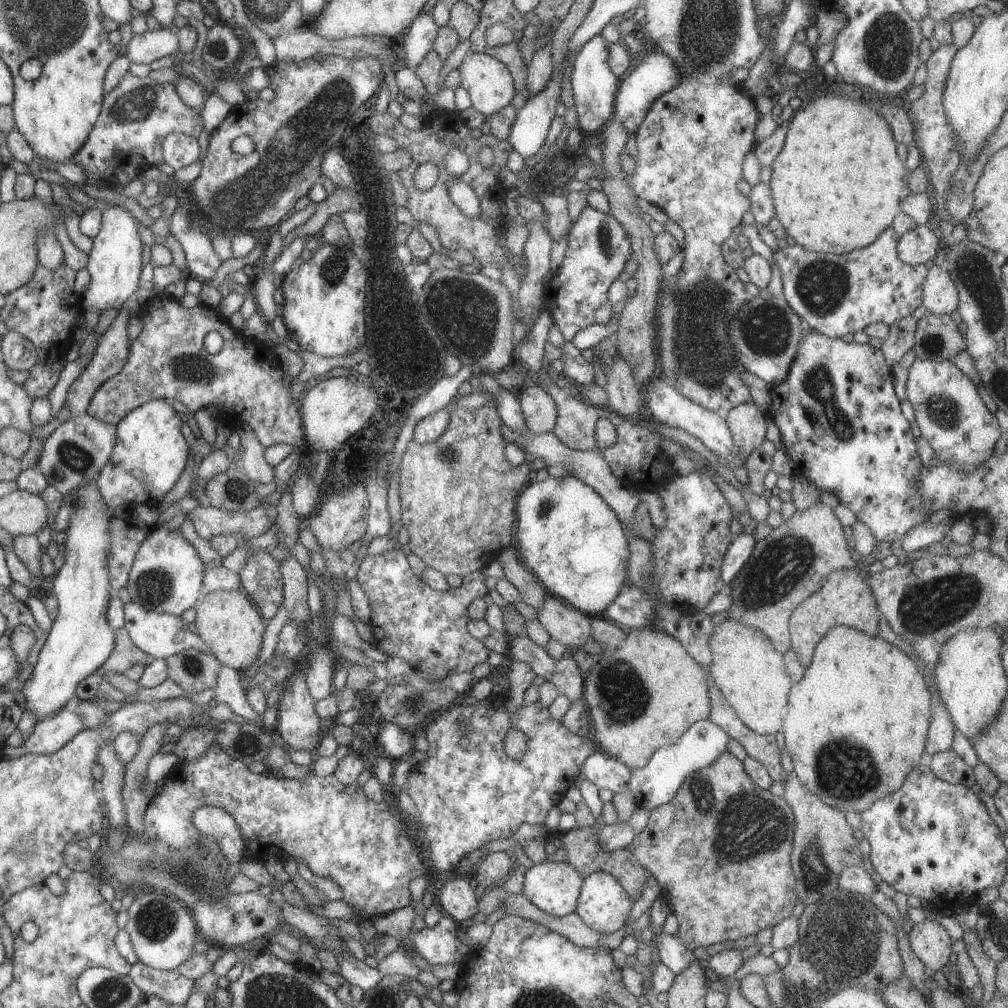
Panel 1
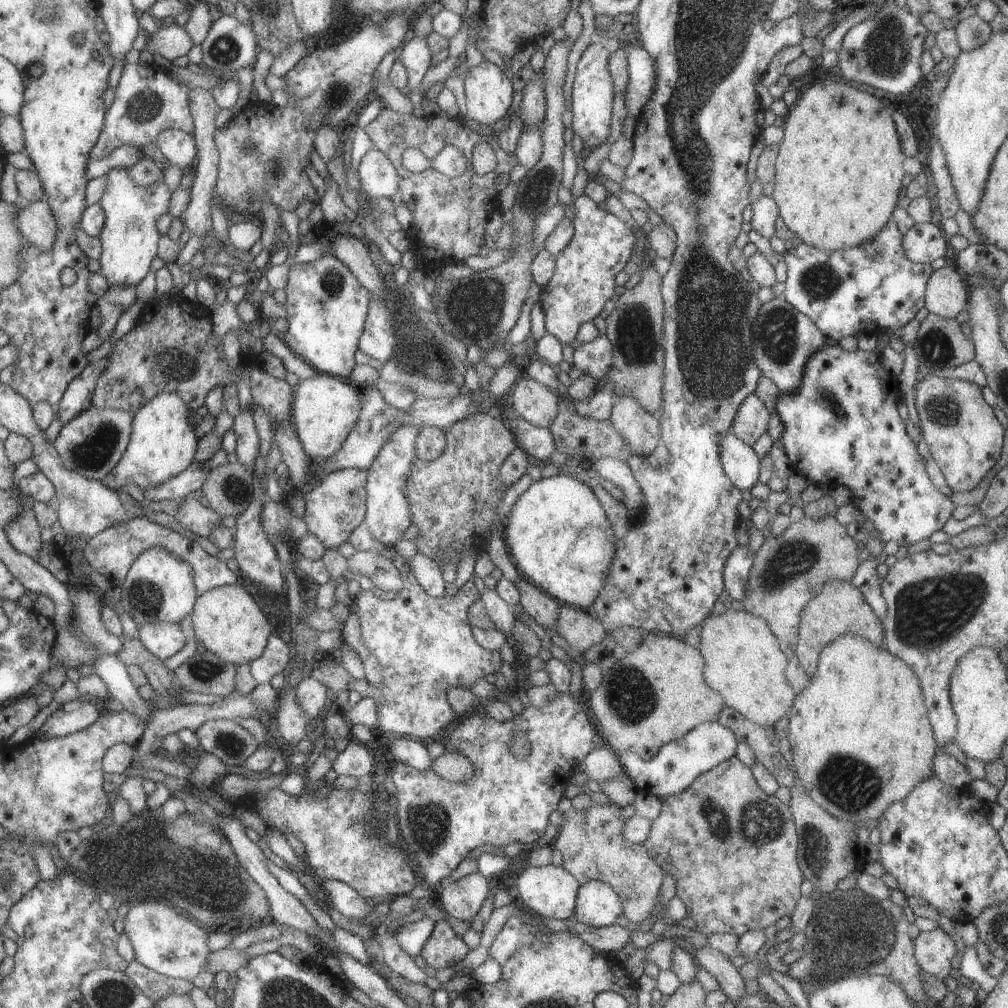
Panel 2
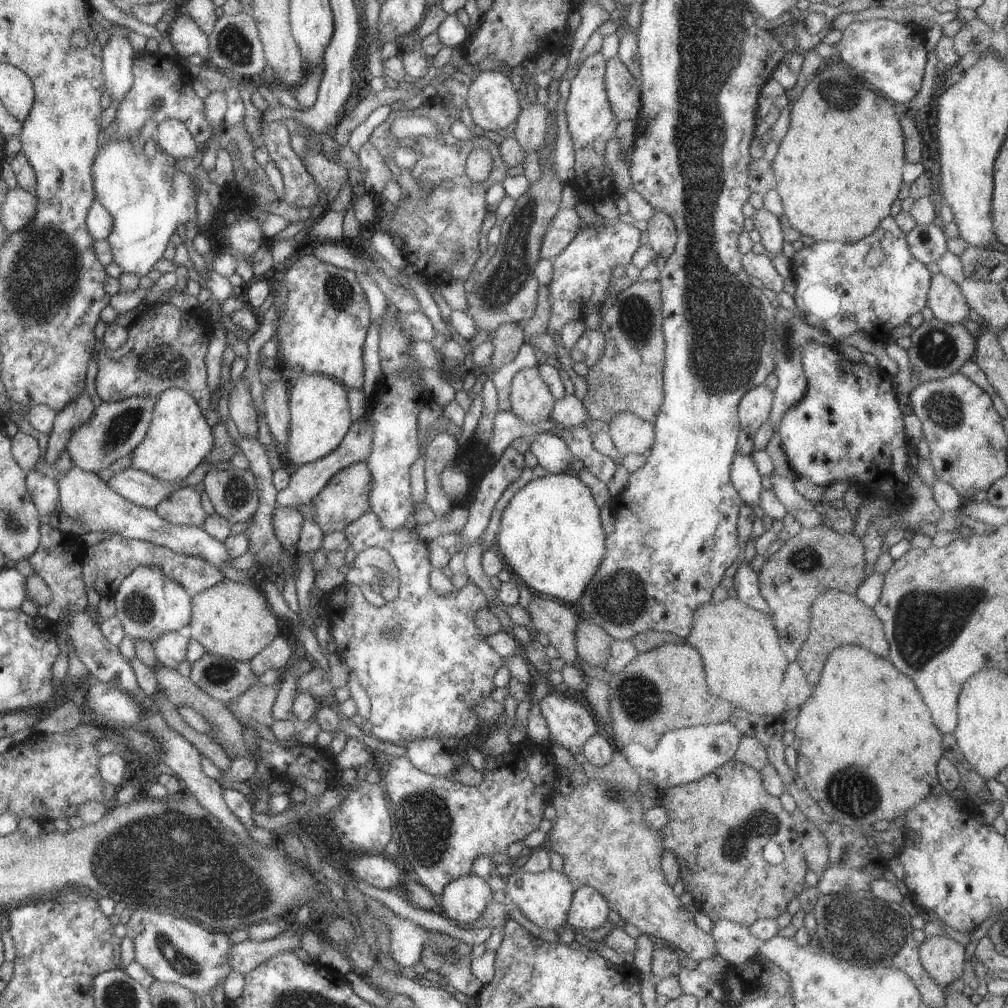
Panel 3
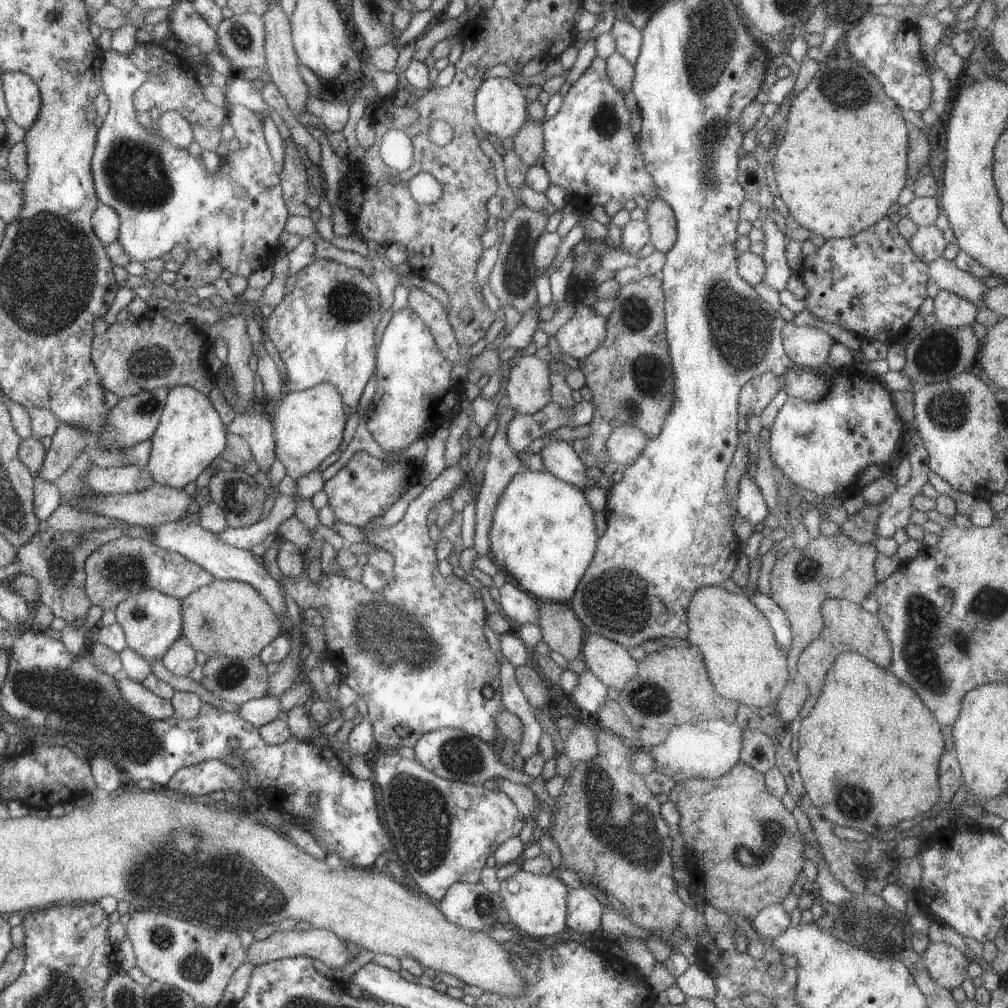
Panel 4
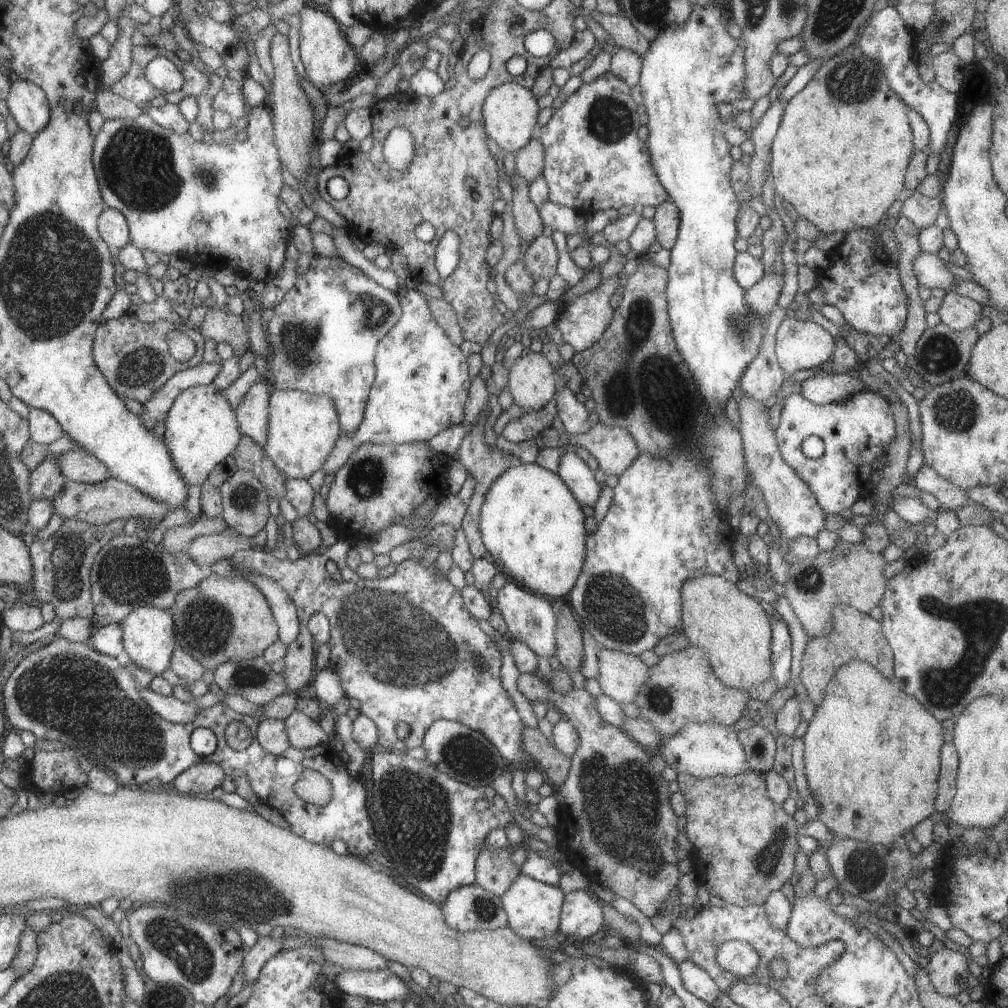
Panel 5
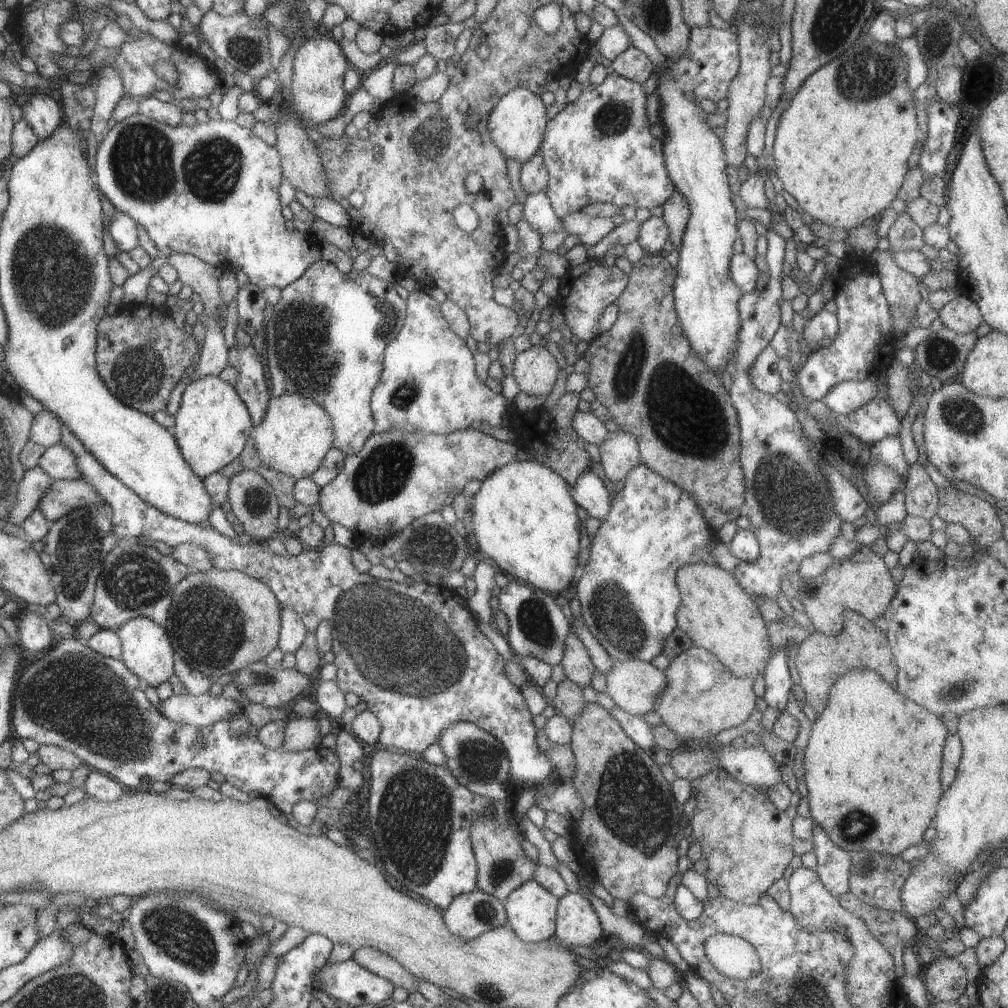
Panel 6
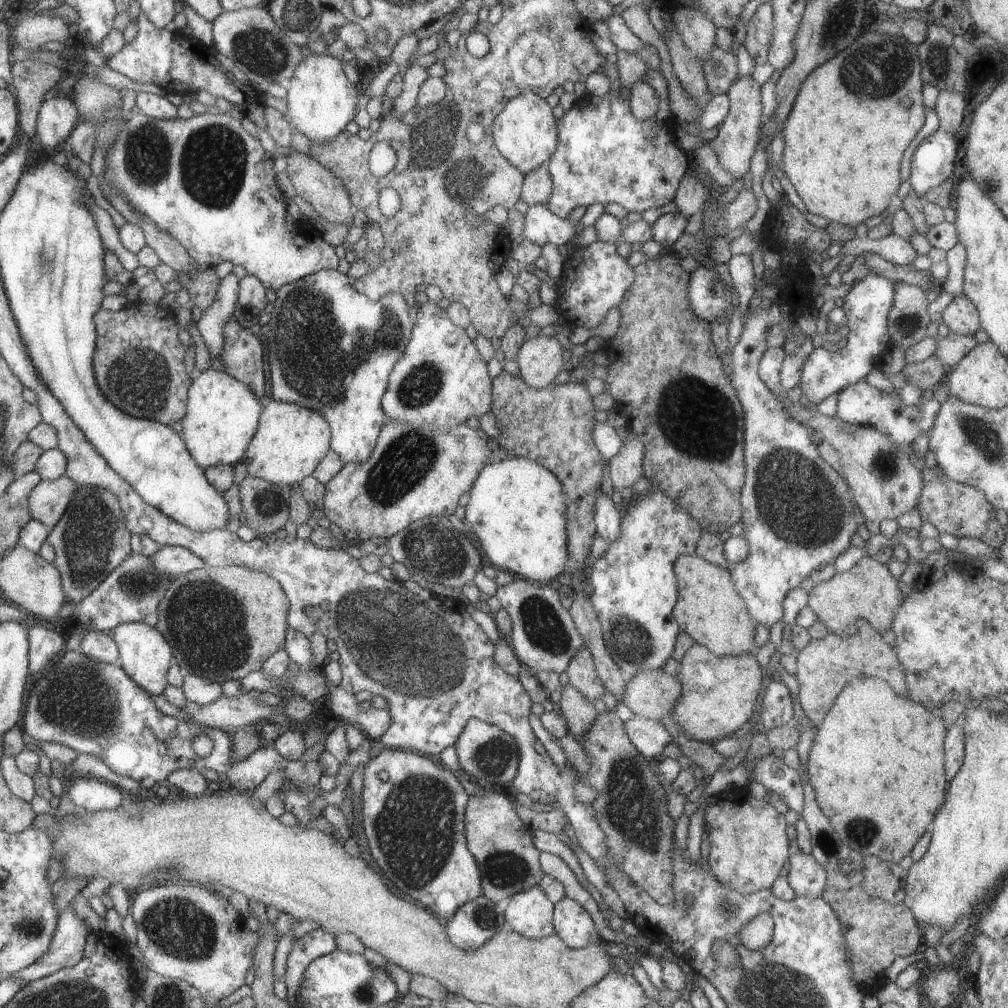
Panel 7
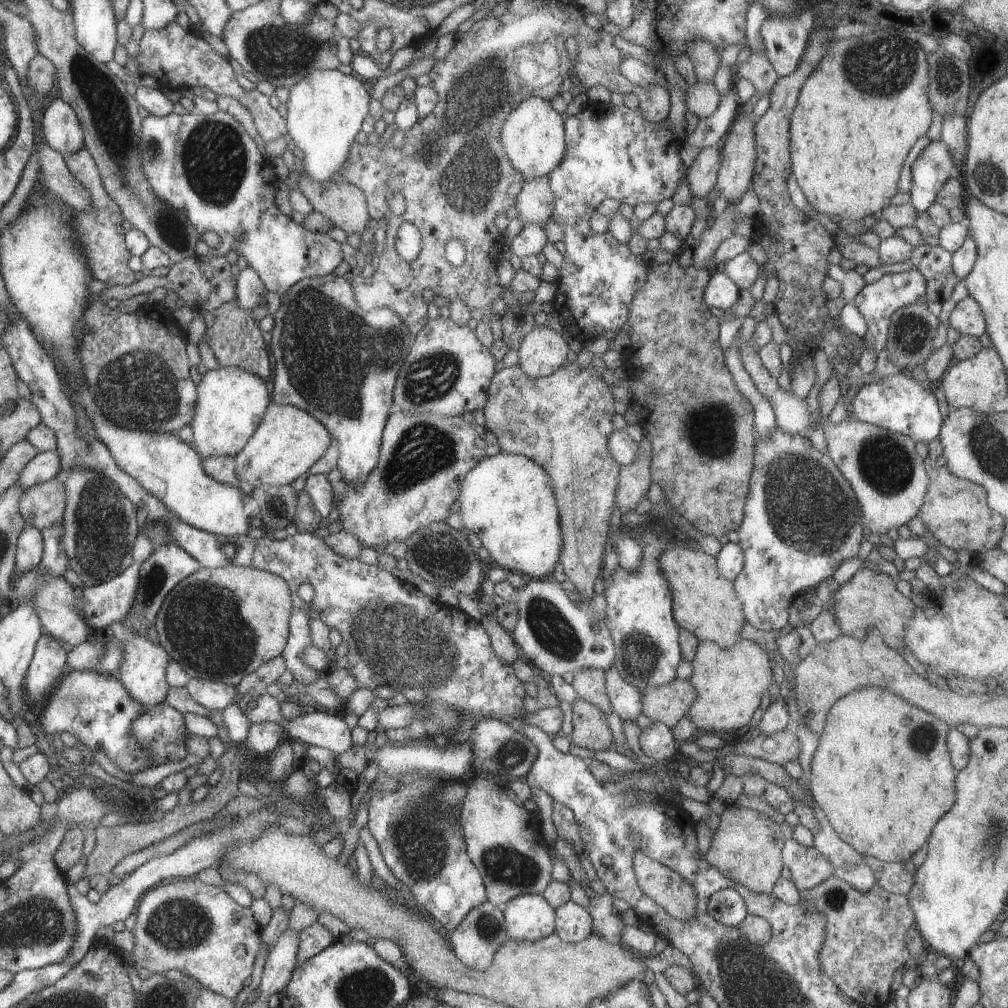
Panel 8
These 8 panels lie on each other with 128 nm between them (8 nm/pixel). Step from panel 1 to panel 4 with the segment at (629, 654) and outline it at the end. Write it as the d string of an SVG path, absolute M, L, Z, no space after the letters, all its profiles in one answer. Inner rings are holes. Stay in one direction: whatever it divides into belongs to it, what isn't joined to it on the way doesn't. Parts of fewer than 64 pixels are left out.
M665 647L645 655L637 662L637 674L629 678L615 700L629 720L633 732L637 732L636 747L644 749L661 744L667 732L683 723L721 719L733 723L739 702L721 698L715 694L705 670L699 648Z

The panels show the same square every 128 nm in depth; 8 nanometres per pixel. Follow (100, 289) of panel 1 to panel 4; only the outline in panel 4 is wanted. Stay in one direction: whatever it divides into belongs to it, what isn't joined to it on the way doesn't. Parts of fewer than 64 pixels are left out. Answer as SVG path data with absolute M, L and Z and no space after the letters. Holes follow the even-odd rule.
M105 48L101 56L101 92L107 96L108 111L101 128L97 130L90 171L98 202L113 208L119 217L115 242L125 250L129 260L143 264L145 260L160 258L175 244L181 244L183 248L194 251L199 246L205 246L216 268L228 270L231 275L247 278L257 269L272 265L279 252L277 238L283 232L289 212L285 208L278 174L273 170L274 161L263 138L263 124L259 114L245 108L245 128L249 130L245 134L253 134L253 140L245 140L245 146L220 157L217 170L207 172L201 157L194 158L187 149L171 146L154 126L147 130L137 122L132 105L133 93L149 78L149 74L141 72L127 54Z

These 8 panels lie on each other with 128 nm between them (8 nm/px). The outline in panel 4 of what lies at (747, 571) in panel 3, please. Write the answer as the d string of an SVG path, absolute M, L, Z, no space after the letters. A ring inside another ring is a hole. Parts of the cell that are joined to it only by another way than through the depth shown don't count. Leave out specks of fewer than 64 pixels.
M758 588L746 597L767 619L777 646L783 650L783 653L787 652L791 648L791 631L785 613L773 602L771 597L761 593Z

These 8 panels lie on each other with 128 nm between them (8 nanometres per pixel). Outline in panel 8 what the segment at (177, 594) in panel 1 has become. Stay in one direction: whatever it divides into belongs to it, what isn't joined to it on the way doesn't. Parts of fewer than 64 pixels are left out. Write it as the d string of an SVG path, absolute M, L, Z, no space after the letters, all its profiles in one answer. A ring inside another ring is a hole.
M121 622L110 623L106 634L124 644L124 656L119 666L119 683L127 695L145 711L149 707L164 703L168 689L164 678L166 663L170 660L159 644L153 644L143 633L129 631Z

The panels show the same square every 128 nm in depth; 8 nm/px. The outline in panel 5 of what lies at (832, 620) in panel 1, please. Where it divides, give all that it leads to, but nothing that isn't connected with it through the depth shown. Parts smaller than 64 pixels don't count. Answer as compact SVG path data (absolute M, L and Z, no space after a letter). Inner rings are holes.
M835 604L831 608L831 616L833 619L831 632L827 633L827 636L808 638L800 659L798 682L804 686L808 698L815 707L823 702L825 688L833 672L843 664L847 664L849 660L863 660L885 678L894 678L892 650L883 636L879 621L845 604Z

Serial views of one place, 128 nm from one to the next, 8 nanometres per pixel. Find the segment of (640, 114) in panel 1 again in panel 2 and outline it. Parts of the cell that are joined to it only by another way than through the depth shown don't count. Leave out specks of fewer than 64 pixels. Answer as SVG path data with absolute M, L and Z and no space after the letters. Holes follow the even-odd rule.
M623 38L621 50L628 67L624 102L628 116L637 120L654 86L654 63L634 38Z

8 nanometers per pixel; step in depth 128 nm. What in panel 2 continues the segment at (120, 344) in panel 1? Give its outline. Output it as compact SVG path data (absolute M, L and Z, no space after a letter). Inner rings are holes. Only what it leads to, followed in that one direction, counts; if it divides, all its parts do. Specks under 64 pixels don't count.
M106 358L87 364L83 371L78 376L75 376L75 379L70 380L66 392L55 407L56 413L54 416L59 423L65 425L75 416L92 406L93 390L95 389L97 378L104 370L105 365Z

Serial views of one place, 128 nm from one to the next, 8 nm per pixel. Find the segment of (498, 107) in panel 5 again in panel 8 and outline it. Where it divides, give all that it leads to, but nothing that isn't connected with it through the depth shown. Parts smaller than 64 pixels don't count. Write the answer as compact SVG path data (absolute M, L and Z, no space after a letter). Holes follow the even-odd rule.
M530 97L523 100L503 122L501 143L512 168L521 174L524 181L546 176L562 162L566 148L564 120L551 108L549 101Z

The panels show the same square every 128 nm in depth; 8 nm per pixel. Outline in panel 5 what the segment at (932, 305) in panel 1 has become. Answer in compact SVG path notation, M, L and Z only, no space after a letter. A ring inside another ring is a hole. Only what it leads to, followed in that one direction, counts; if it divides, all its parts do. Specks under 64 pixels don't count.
M947 291L941 298L937 308L940 322L954 331L963 331L975 326L977 320L982 318L982 305L974 300Z

